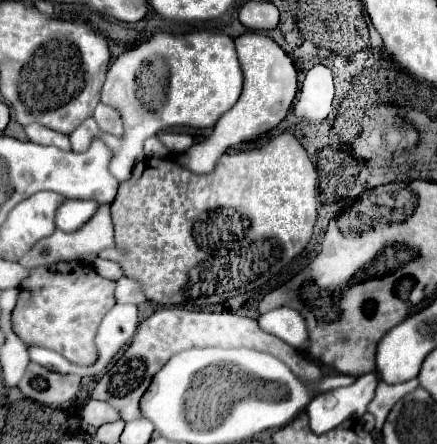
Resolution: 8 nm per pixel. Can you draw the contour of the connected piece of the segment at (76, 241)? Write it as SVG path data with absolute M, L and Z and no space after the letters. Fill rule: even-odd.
M110 204L99 205L93 219L87 225L83 225L79 231L63 233L57 229L51 237L37 241L37 245L31 251L27 251L23 257L19 257L19 263L27 269L33 269L33 267L41 267L41 265L53 265L59 261L73 261L73 259L77 259L77 255L99 253L105 247L113 247L113 223L111 223Z

